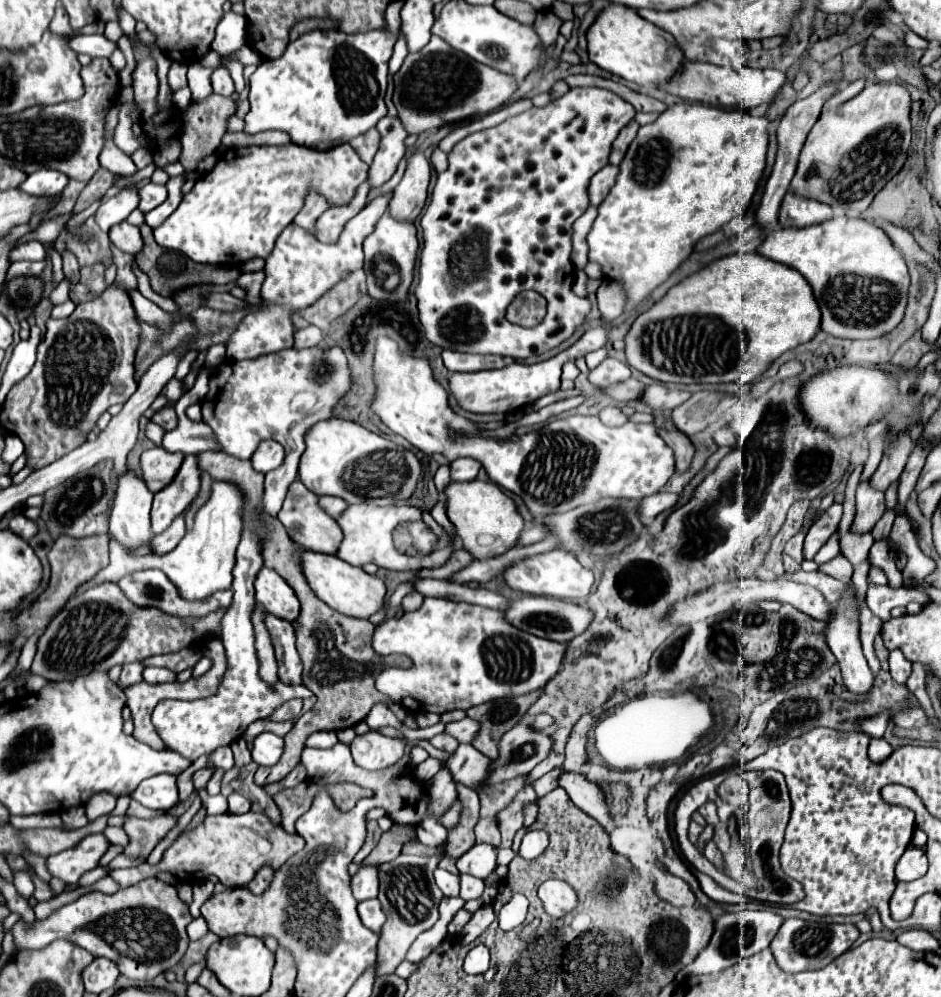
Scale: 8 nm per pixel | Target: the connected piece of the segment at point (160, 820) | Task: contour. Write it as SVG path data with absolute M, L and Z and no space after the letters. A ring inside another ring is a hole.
M125 815L123 829L129 837L129 843L123 847L123 855L145 861L149 857L149 853L153 851L153 847L167 835L167 831L175 823L177 823L177 819L169 817L169 815L161 815L157 819L149 819L149 821Z

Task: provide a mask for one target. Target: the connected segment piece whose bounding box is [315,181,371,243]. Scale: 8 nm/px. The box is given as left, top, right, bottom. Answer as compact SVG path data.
M365 181L357 187L355 197L347 205L329 205L329 209L315 221L315 237L323 243L337 241L339 233L343 231L343 225L365 207L369 189L371 189L371 185L369 185L369 181Z

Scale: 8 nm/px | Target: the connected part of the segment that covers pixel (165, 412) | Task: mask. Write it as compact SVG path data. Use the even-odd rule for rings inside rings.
M165 407L165 409L157 411L157 413L151 417L151 421L157 423L157 425L161 425L161 427L165 427L167 431L171 431L171 429L177 425L177 413L175 413L173 407Z

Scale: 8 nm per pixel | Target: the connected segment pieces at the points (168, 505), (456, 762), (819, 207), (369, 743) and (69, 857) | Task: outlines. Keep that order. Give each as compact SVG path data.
M187 455L173 481L155 493L151 509L151 529L155 535L171 527L171 523L189 507L199 491L199 467L195 455Z
M461 743L445 761L445 767L451 771L453 779L467 787L473 787L475 791L481 789L481 781L485 779L487 765L489 759L483 753L479 753L473 745L465 745L465 743Z
M793 193L785 195L783 205L779 209L779 223L783 229L819 225L831 217L833 217L833 211L829 205L823 205L811 199L801 199L801 197L795 197Z
M367 731L365 735L357 735L351 743L351 753L353 753L355 765L359 765L361 769L367 769L367 771L377 771L377 769L395 765L403 757L403 749L405 749L403 741L393 739L393 737L385 737L377 731Z
M101 833L87 835L75 847L47 857L47 871L51 873L51 877L61 879L65 885L73 885L85 871L99 865L99 859L107 851L107 847L109 841Z

